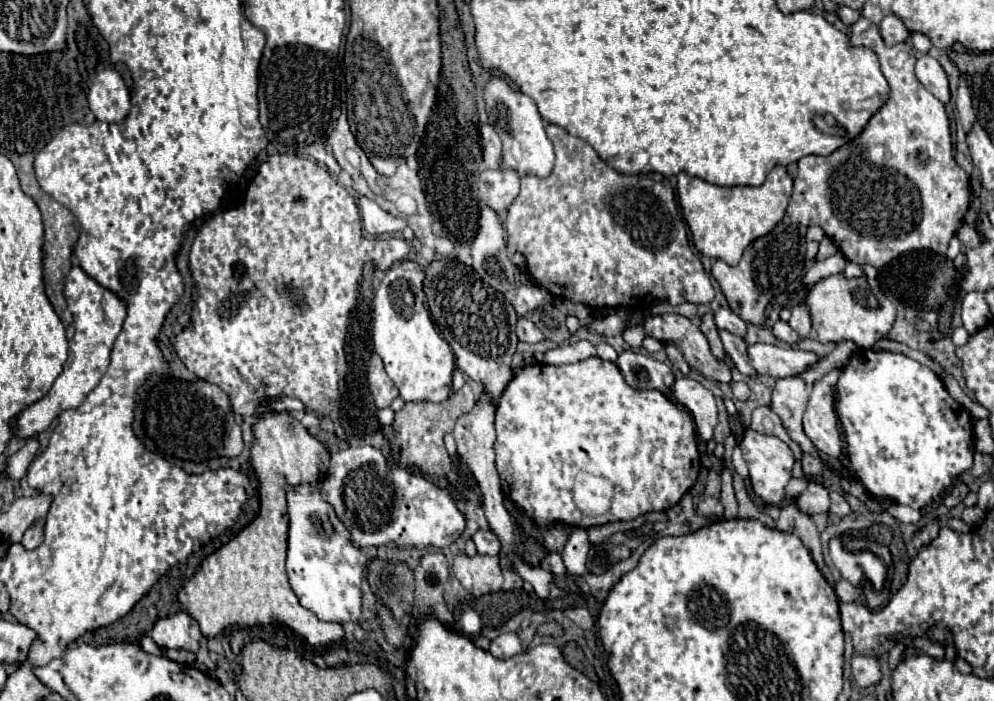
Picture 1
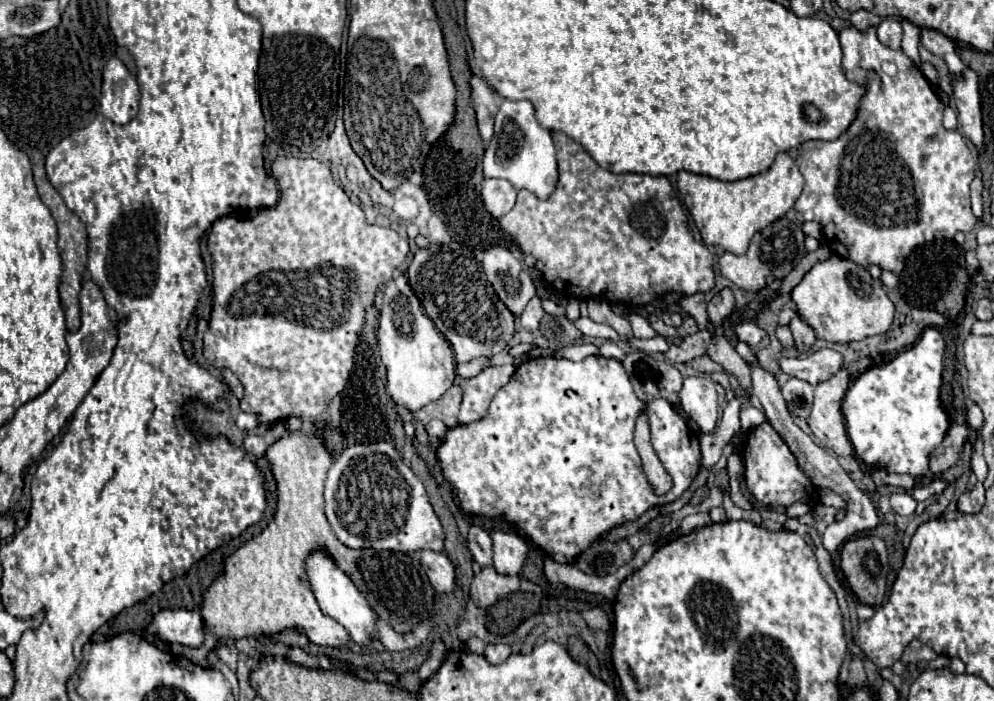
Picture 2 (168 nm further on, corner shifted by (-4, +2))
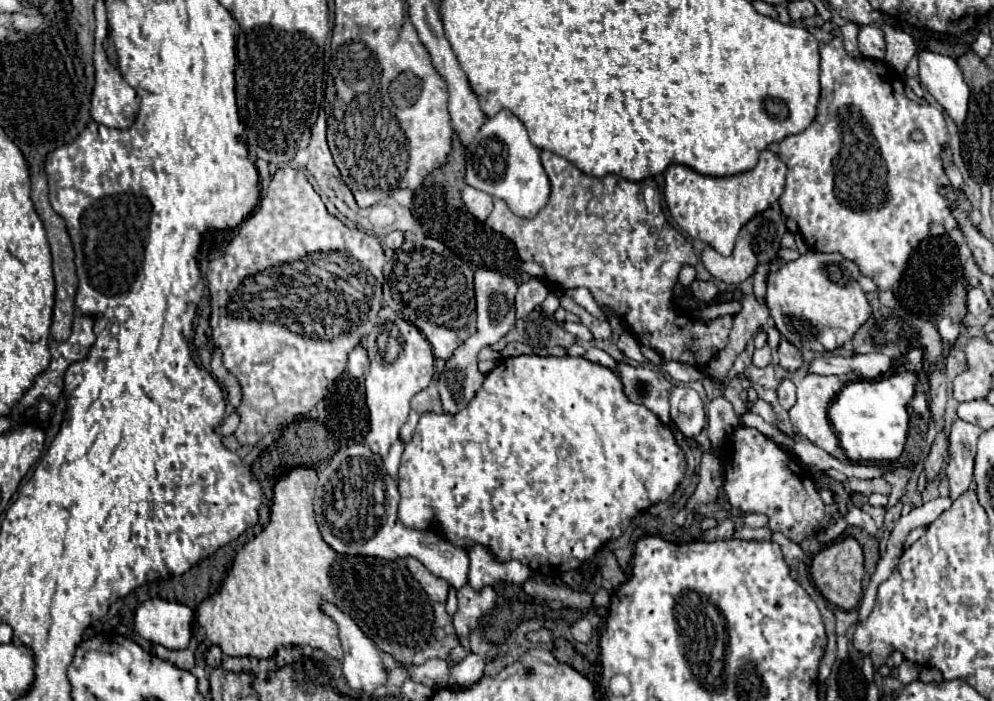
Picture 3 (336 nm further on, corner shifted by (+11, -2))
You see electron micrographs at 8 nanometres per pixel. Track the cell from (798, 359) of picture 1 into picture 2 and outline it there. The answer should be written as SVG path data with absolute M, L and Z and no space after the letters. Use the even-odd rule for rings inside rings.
M820 349L816 353L798 357L780 357L780 369L790 377L804 379L812 385L830 379L842 367L842 355L834 349Z

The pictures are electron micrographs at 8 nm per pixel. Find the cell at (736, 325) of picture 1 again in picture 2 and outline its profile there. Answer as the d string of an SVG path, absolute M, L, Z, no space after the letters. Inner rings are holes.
M752 321L736 323L736 325L734 325L734 331L736 331L738 339L744 341L744 343L748 343L752 349L756 349L756 345L760 343L760 339L766 337L766 333L764 333L756 323L752 323Z

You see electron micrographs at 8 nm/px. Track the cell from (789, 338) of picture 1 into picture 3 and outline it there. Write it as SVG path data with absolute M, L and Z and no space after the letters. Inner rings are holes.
M765 345L761 349L755 349L755 353L753 353L753 365L755 367L767 367L769 363L771 363L771 349L769 349L769 345Z

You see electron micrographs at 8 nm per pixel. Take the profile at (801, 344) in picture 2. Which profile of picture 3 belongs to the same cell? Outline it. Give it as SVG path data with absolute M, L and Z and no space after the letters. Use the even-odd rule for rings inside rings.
M781 339L779 343L779 367L783 367L785 371L797 371L803 365L803 357L801 351L791 345L787 339Z

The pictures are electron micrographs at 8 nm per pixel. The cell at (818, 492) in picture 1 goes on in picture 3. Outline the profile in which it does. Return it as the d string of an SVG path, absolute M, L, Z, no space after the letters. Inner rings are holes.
M747 513L747 515L741 515L741 519L743 519L745 527L765 527L767 525L767 517L765 515Z

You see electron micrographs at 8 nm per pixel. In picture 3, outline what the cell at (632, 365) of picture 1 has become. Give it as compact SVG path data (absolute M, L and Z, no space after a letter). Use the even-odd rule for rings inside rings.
M619 363L615 373L621 377L631 401L651 409L665 425L669 423L669 395L673 391L673 383L667 381L661 371L647 369L643 365L631 367L627 363Z

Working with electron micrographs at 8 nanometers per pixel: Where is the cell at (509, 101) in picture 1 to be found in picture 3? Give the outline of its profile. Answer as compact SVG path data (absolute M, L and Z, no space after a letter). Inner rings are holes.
M507 109L487 119L467 147L467 185L503 199L517 217L535 217L549 201L551 183L541 165L539 149L529 141L525 125Z

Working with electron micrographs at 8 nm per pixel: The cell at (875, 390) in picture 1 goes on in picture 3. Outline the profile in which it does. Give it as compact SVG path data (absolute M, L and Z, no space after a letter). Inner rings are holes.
M911 349L893 375L847 383L829 407L829 419L839 435L841 447L851 461L895 461L903 453L909 415L907 403L915 393L917 371L921 369L921 349Z

